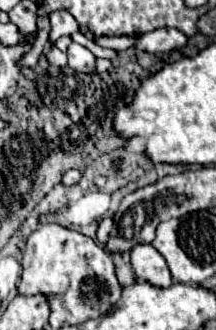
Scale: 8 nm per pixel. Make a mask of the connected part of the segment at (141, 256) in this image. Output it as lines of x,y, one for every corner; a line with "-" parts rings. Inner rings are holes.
139,244
131,250
131,266
137,278
147,280
149,284
157,288
171,286
171,274
167,262
151,244

